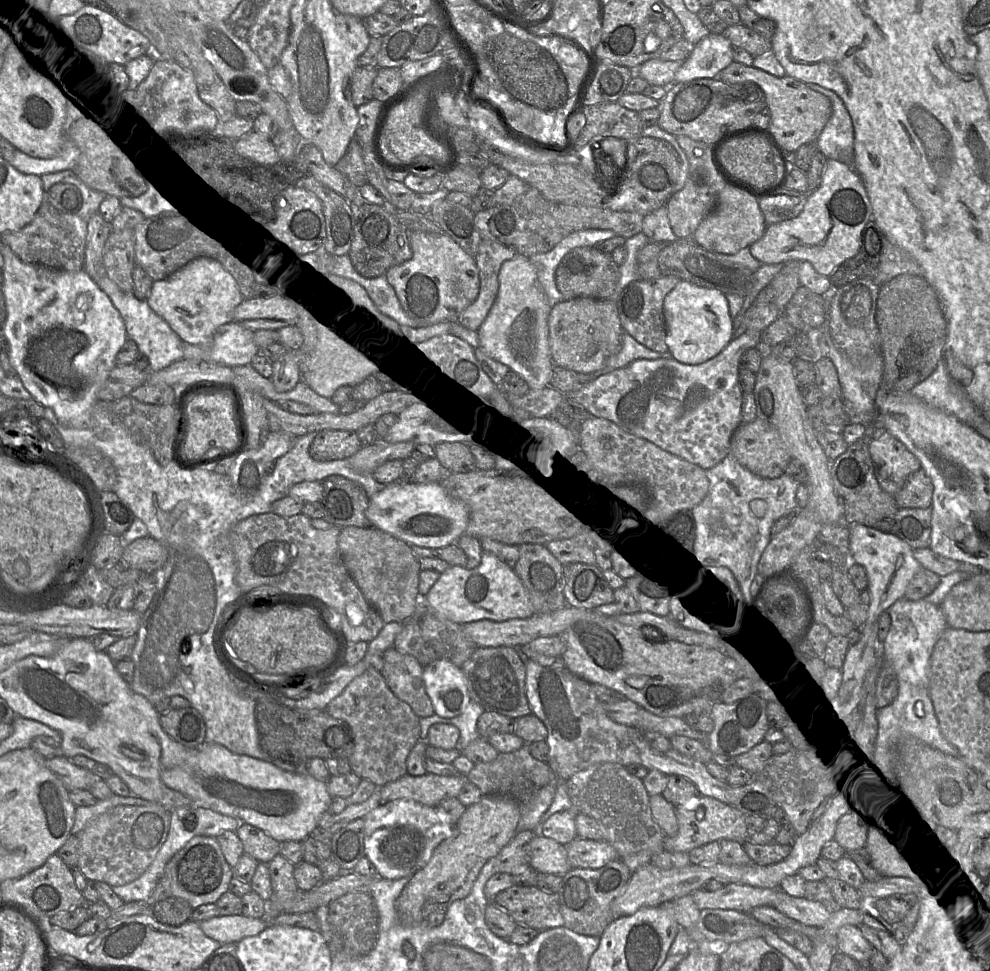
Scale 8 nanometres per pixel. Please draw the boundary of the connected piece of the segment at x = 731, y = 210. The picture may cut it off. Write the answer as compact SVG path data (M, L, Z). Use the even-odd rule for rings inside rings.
M725 184L718 195L715 208L701 221L693 233L693 240L708 251L735 254L759 240L766 228L767 224L759 207L759 199L732 185Z

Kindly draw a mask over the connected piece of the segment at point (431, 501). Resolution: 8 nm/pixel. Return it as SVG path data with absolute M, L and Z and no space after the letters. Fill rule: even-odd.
M395 482L373 495L366 517L376 527L409 544L426 548L442 548L457 542L465 534L469 510L464 502L451 497L439 482L417 484Z

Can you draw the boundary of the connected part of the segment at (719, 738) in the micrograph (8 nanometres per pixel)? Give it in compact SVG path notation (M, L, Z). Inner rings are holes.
M761 690L732 703L717 702L712 707L714 728L708 735L706 743L714 753L728 753L738 756L748 752L762 742L770 727L768 702L770 696Z

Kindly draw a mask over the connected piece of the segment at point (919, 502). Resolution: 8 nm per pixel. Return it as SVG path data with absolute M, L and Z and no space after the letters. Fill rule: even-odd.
M920 468L909 476L895 499L899 508L928 508L932 506L933 492L931 478Z

